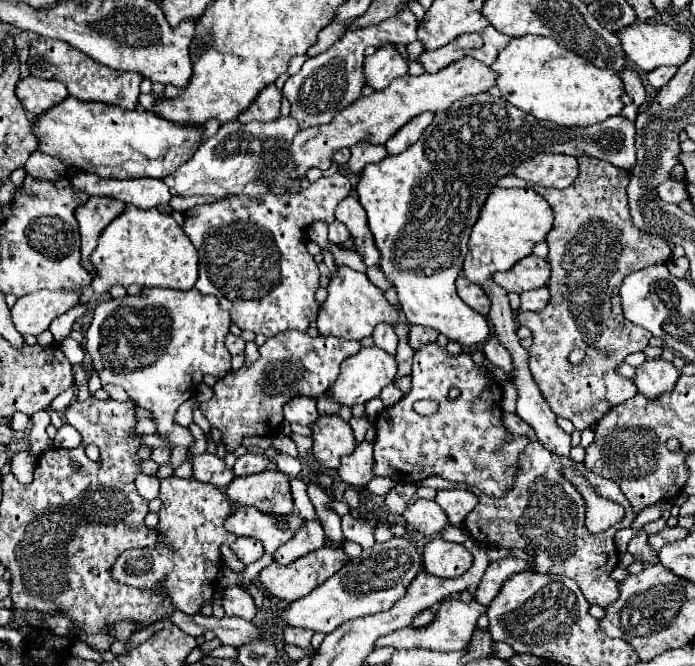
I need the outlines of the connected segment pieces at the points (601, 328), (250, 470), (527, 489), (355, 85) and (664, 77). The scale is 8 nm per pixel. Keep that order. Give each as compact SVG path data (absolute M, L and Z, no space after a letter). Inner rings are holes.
M581 156L577 180L569 188L563 188L563 190L541 188L513 174L501 178L497 184L501 188L531 188L537 194L541 194L553 208L555 224L545 240L549 246L547 262L551 264L551 280L549 280L551 300L541 312L533 312L533 314L517 312L517 322L521 326L527 326L533 332L533 346L529 348L529 370L543 398L551 406L551 410L557 416L571 420L577 430L589 428L599 418L603 418L613 406L633 398L639 392L633 380L617 374L617 366L625 360L627 354L645 350L651 338L647 330L623 318L623 312L619 306L619 294L617 294L619 286L631 270L639 270L651 264L665 264L671 258L671 248L661 236L651 236L635 228L635 224L631 222L627 194L625 194L625 186L629 184L629 174L625 170L619 170L617 166L611 166L605 160ZM575 348L581 348L585 352L585 358L581 364L569 362L569 354Z
M247 452L247 454L237 458L237 462L233 466L233 472L235 472L235 476L249 476L249 474L257 474L257 472L267 470L267 466L269 466L267 456Z
M503 412L503 424L513 434L529 436L529 444L519 456L517 482L513 490L509 490L503 498L487 498L481 490L473 490L479 498L479 504L473 508L463 526L473 540L481 542L487 548L521 548L529 552L529 564L533 566L533 570L543 574L569 576L579 584L591 604L599 604L603 608L609 606L619 596L619 582L613 582L609 578L619 558L613 536L619 528L629 528L635 520L631 506L625 504L625 516L619 524L605 532L591 534L585 528L585 502L571 486L571 482L563 478L565 466L575 466L579 472L585 472L585 476L591 476L587 474L585 466L573 462L571 458L543 450L543 446L539 446L539 440L535 438L535 430L531 430L527 422L523 422L517 414Z
M403 8L395 16L383 20L381 24L349 30L343 34L341 40L337 40L327 52L307 58L301 72L295 76L289 76L289 80L283 86L283 96L291 102L291 116L299 122L299 128L313 128L327 124L339 114L343 108L351 106L359 96L361 88L365 84L365 77L361 72L367 46L383 46L383 44L409 44L417 40L417 20L415 16Z
M661 66L661 68L651 70L647 78L649 78L649 84L659 90L659 88L663 88L675 76L675 72L677 72L675 66Z

